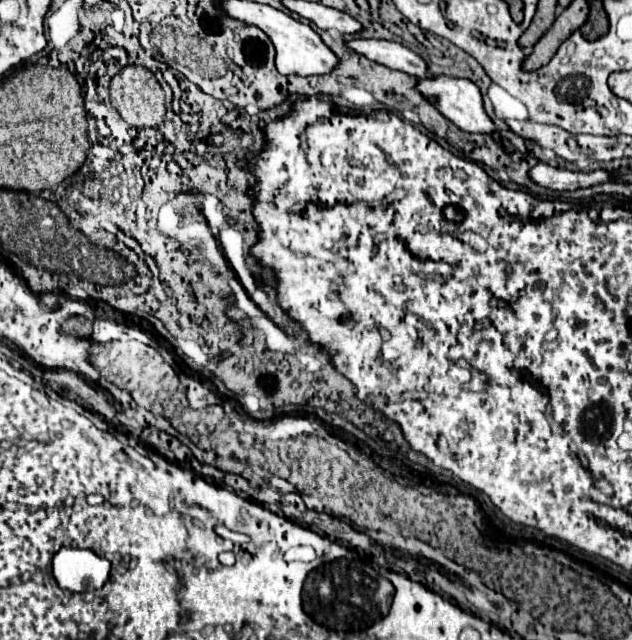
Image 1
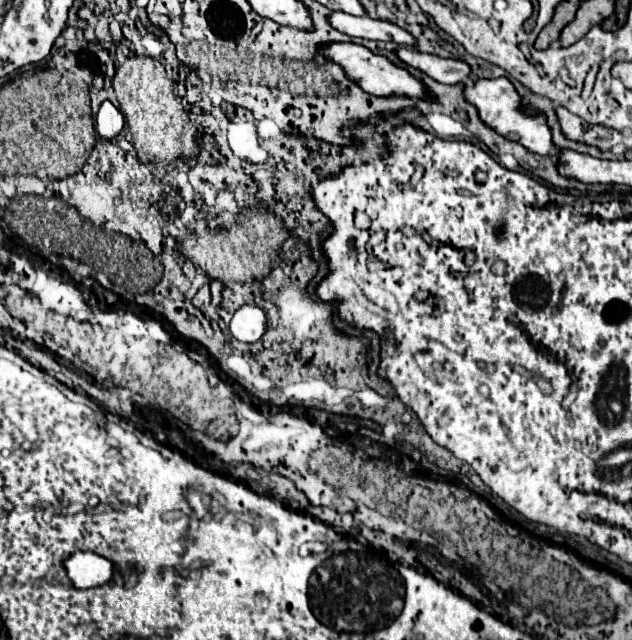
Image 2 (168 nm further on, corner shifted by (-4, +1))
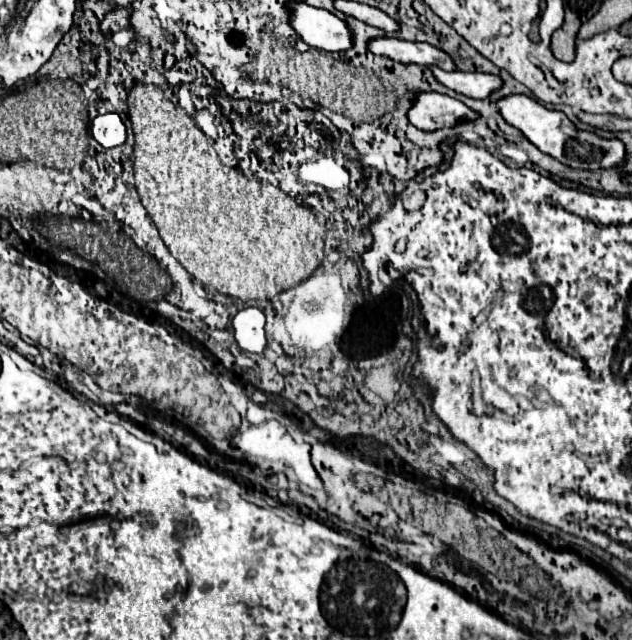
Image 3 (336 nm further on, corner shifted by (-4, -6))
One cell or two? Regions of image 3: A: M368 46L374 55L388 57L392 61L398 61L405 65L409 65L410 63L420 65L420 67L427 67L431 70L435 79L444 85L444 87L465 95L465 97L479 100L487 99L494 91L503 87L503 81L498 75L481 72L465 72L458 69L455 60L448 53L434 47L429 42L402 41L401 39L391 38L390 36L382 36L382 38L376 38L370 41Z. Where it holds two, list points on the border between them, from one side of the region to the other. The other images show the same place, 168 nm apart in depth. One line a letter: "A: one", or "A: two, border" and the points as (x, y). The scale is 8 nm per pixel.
A: two, border (428, 68), (434, 65), (445, 70), (458, 69)

